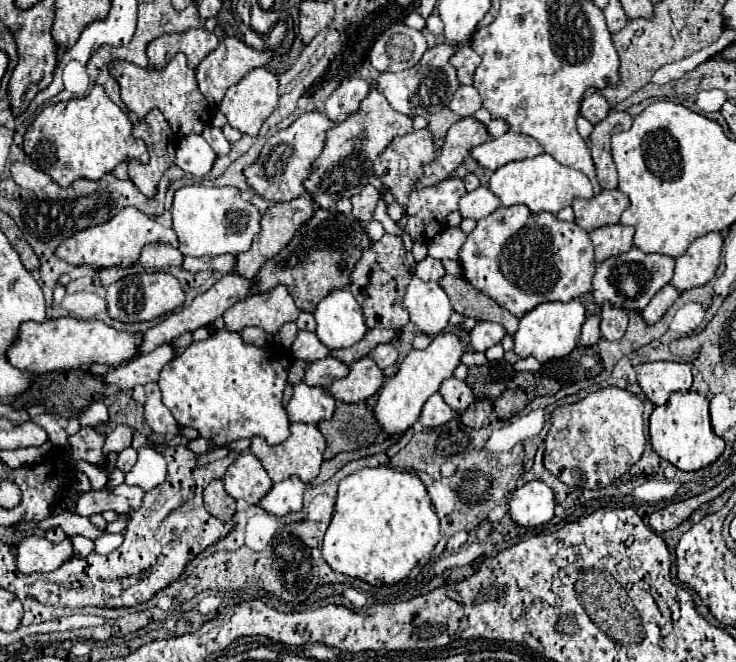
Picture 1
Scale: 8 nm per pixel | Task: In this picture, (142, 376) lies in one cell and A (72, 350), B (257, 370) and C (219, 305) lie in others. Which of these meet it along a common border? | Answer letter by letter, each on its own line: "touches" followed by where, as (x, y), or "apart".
A: touches (125, 363)
B: touches (163, 368)
C: touches (155, 348)

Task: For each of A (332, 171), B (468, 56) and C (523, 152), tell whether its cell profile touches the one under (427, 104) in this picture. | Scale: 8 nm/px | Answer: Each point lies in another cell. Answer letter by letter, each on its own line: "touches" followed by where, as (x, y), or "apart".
A: touches (390, 103)
B: touches (455, 66)
C: apart

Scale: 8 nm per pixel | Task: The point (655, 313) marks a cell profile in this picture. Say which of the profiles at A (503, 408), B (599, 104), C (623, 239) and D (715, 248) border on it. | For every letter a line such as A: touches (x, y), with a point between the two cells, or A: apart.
A: apart
B: apart
C: apart
D: touches (675, 287)

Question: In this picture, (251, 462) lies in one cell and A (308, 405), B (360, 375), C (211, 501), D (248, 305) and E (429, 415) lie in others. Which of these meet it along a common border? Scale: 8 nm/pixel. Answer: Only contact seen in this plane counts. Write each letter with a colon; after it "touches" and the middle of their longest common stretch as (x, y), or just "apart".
A: apart
B: apart
C: touches (227, 492)
D: apart
E: apart

